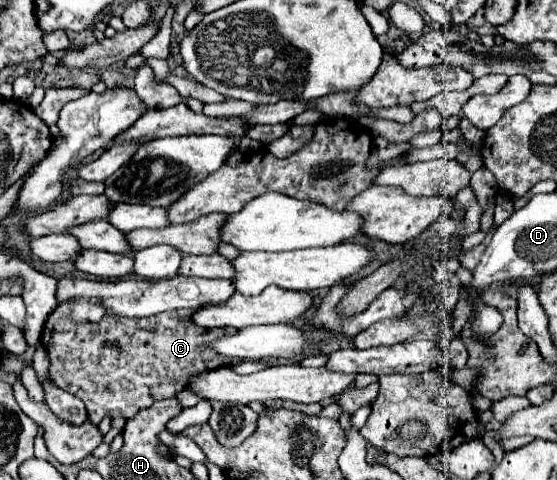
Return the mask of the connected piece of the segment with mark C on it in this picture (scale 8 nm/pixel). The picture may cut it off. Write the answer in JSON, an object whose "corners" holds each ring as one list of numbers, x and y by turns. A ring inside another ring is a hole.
{"corners":[[63,302,59,304,51,316,49,326,45,324,43,330,43,346,49,348,49,360,51,360,51,378,69,394,75,394,79,400,83,400,89,420,99,424,103,416,111,418,133,418,141,408,151,406,155,400,171,398,181,392,191,376,197,376,205,370,215,370,219,366,235,366,243,360,229,358,223,354,217,354,209,344,215,340,221,340,225,336,237,334,233,328,209,328,203,330,197,326,193,318,193,310,171,310,149,318,103,318,101,322,73,322,71,320,71,304]]}

